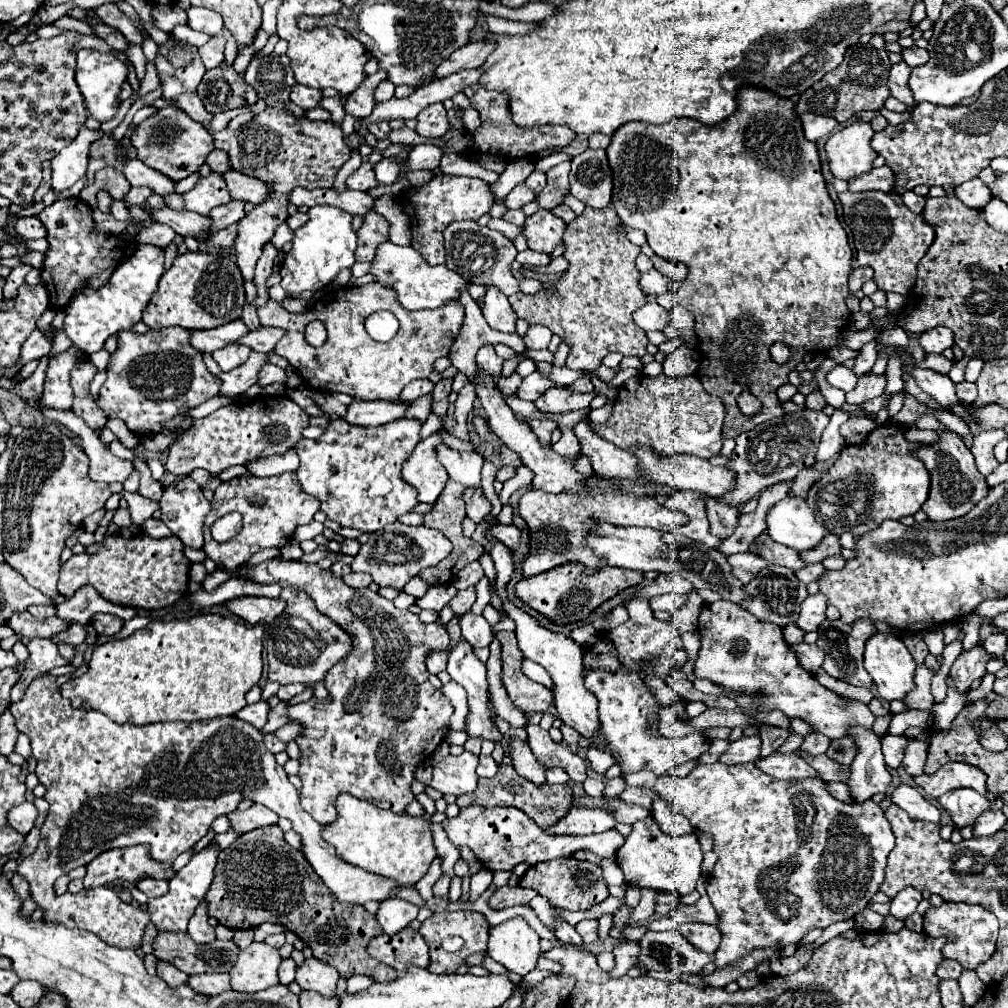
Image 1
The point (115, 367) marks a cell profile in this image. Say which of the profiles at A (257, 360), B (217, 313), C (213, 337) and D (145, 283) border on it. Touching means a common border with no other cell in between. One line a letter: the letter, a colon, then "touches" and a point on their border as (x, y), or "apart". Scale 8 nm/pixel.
A: touches (220, 385)
B: touches (171, 326)
C: touches (193, 346)
D: touches (123, 329)

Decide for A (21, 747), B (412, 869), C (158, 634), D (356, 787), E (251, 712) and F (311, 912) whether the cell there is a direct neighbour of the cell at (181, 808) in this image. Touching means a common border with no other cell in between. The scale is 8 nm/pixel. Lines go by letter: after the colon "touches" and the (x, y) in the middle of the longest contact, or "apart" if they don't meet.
A: touches (29, 740)
B: touches (351, 863)
C: touches (134, 723)
D: touches (307, 811)
E: touches (247, 722)
F: touches (325, 884)

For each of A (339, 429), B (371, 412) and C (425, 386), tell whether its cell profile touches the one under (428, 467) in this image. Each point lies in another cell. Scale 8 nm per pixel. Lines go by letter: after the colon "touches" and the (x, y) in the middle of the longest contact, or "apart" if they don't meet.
A: touches (401, 472)
B: apart
C: apart

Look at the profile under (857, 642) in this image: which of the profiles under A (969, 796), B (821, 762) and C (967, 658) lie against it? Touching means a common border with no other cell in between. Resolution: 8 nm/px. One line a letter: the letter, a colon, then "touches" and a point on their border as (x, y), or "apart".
A: apart
B: apart
C: apart

